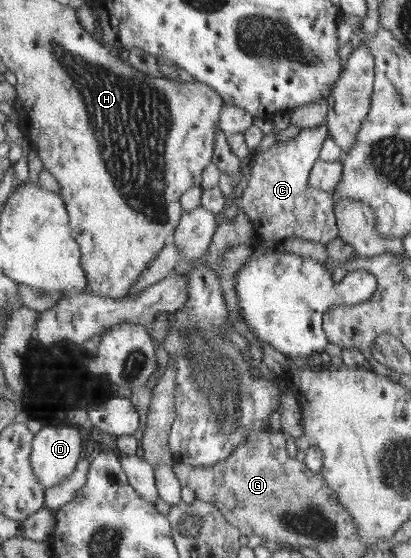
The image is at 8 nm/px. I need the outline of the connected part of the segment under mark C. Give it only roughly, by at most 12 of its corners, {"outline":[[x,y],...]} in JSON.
{"outline":[[329,124],[254,154],[239,203],[277,245],[339,237],[311,186]]}

